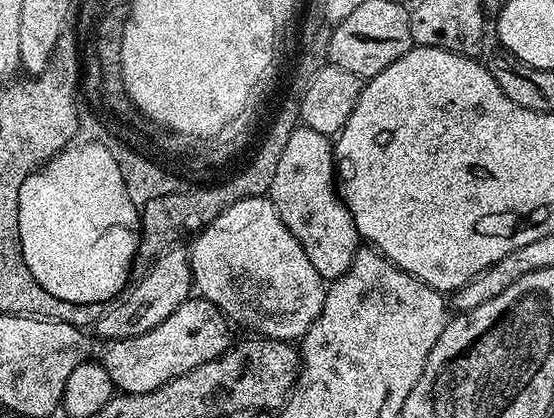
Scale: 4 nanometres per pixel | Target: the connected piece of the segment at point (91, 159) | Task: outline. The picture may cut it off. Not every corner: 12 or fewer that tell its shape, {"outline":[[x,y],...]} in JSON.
{"outline":[[100,144],[49,161],[21,209],[23,260],[53,298],[128,287],[141,214]]}

